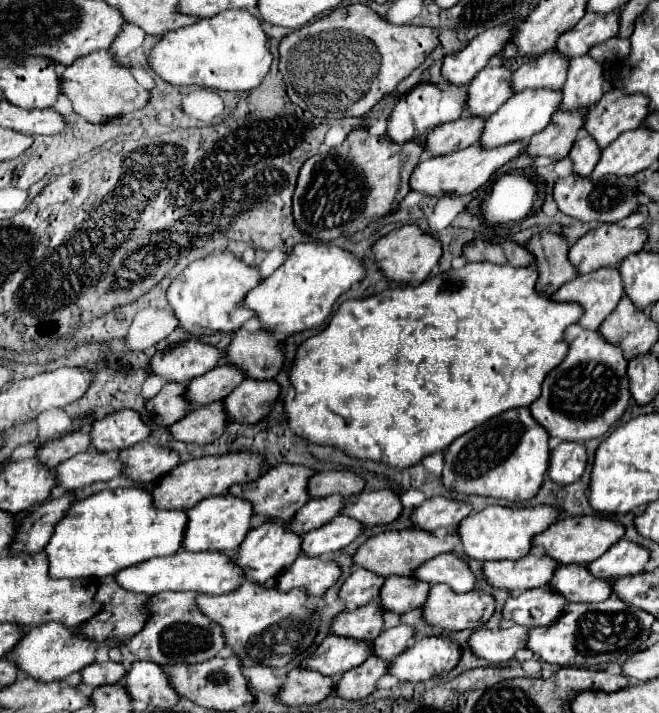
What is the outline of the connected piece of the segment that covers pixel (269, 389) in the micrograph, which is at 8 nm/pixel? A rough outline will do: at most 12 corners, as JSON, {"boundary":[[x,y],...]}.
{"boundary":[[246,378],[224,398],[236,422],[258,422],[278,396],[276,380]]}

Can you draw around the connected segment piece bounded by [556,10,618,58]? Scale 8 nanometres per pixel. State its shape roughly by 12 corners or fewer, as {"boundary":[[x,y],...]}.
{"boundary":[[618,10],[586,12],[556,50],[584,56],[618,34]]}

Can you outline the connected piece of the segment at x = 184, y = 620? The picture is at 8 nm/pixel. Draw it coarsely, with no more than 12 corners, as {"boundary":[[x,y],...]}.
{"boundary":[[196,592],[152,596],[110,660],[196,664],[226,648]]}

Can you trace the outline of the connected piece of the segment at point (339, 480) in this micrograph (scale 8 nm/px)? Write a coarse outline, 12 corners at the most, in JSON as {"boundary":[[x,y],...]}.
{"boundary":[[346,470],[318,472],[310,496],[352,496],[366,486],[364,478]]}

